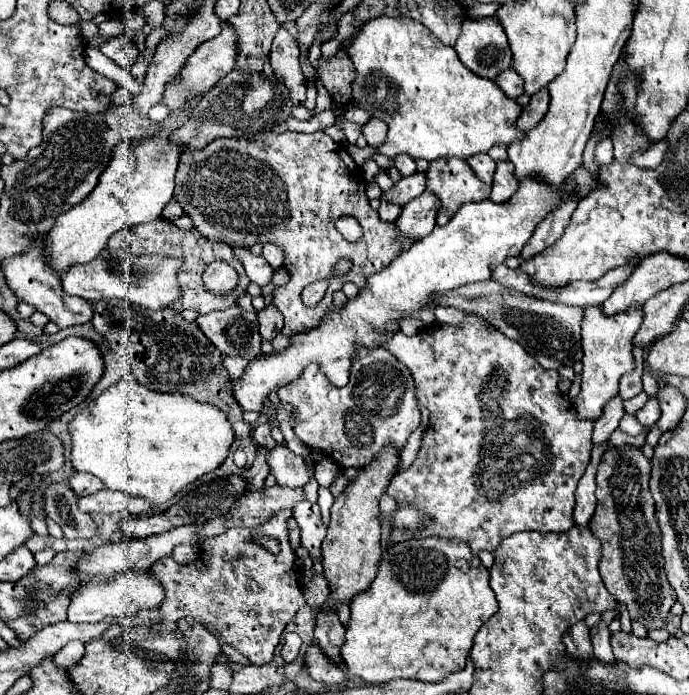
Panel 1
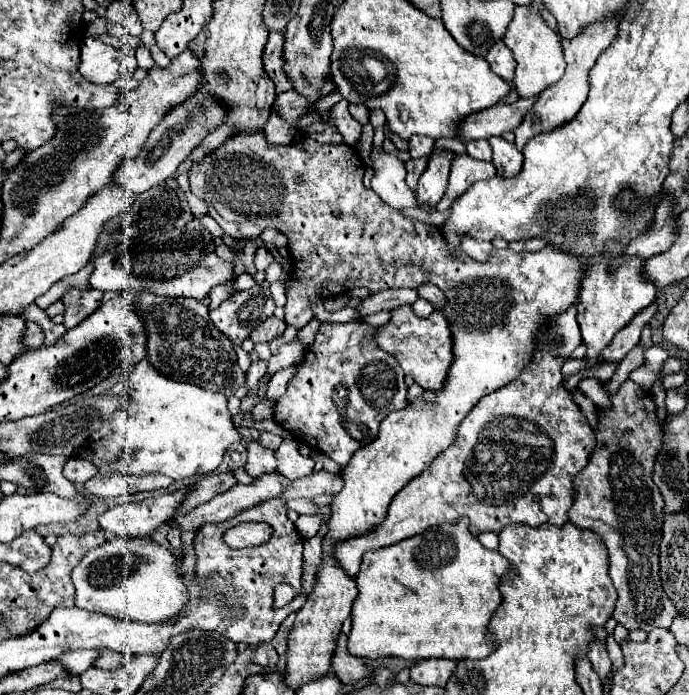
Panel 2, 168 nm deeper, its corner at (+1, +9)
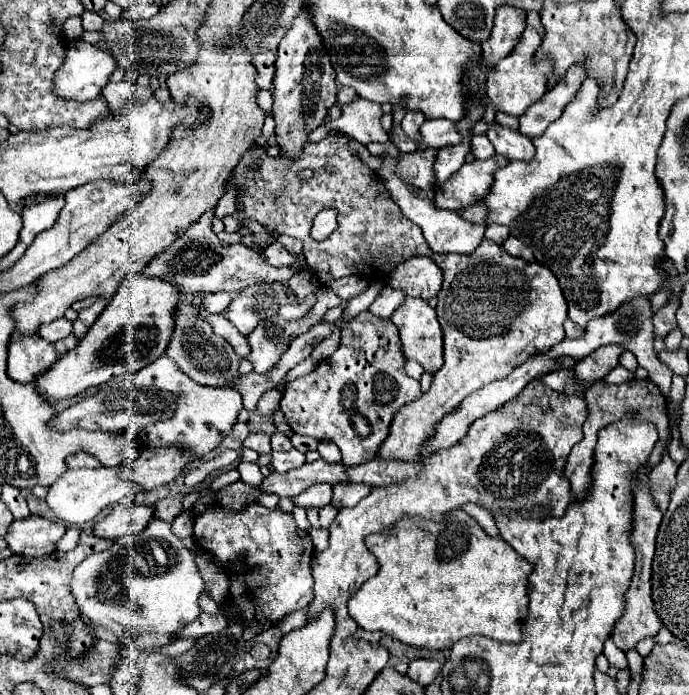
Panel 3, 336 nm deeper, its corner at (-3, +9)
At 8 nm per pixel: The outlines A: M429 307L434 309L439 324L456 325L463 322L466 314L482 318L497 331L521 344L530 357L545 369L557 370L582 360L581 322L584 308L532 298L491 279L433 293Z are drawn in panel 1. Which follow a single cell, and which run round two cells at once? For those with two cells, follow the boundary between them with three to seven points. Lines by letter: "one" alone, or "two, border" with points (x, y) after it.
A: two, border (434, 309), (438, 305), (446, 305), (459, 307), (466, 313)

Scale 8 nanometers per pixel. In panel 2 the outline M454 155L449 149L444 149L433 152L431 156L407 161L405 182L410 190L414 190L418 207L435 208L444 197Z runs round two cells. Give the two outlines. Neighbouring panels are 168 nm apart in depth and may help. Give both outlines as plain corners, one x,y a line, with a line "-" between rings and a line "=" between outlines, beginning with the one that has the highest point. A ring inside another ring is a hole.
449,149
437,150
429,156
426,170
420,176
418,185
414,190
418,207
435,208
440,199
444,197
448,186
450,164
455,153
=
429,156
419,157
419,159
411,158
409,161
407,161
405,182
410,190
416,189
420,176
426,170
428,161

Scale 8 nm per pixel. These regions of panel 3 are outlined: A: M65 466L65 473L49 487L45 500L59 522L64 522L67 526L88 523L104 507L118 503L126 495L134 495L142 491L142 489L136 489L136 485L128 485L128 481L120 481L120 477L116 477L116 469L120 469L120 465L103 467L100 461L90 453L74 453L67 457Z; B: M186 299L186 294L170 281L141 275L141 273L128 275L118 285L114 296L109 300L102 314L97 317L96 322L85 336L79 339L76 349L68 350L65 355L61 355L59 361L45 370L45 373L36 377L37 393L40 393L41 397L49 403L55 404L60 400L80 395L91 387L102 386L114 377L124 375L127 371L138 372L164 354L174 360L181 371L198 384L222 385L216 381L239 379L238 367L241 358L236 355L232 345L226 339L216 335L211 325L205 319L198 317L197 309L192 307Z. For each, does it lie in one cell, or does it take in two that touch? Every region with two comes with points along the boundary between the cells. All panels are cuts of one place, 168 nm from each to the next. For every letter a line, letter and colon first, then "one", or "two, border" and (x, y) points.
A: two, border (100, 466), (83, 467), (66, 469)
B: two, border (186, 301), (174, 314), (174, 328), (165, 353)

